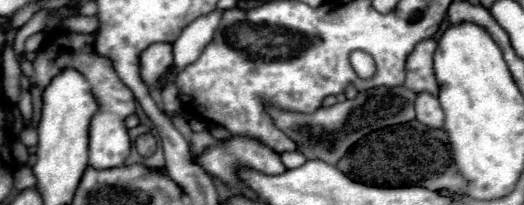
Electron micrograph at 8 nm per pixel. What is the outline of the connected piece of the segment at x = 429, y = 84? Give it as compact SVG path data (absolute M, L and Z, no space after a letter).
M422 40L414 52L408 56L406 62L406 88L414 92L432 92L438 96L438 82L434 76L434 50L436 50L436 40Z

